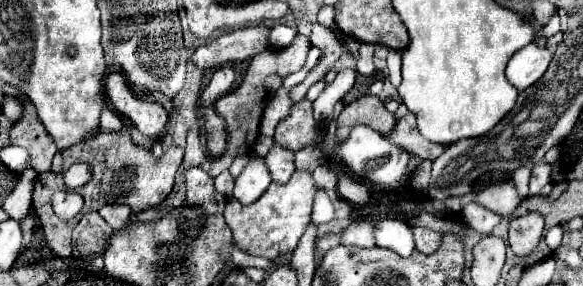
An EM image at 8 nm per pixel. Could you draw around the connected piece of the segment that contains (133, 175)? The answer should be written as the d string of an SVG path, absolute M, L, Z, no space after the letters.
M127 131L99 133L97 137L71 147L71 165L83 161L93 165L93 179L81 189L77 189L77 193L85 199L85 207L81 215L89 211L99 211L99 207L111 203L129 205L135 213L139 213L163 203L165 197L171 193L175 173L183 161L183 149L173 145L157 161L151 151L135 145Z

